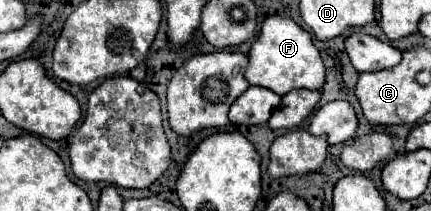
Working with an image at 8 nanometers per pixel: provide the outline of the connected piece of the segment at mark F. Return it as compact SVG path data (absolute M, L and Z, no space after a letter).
M266 16L260 28L258 38L254 40L248 52L248 66L244 78L252 86L268 88L280 96L288 94L294 88L320 90L324 84L324 64L322 58L312 44L312 36L300 28L294 20L284 16Z

